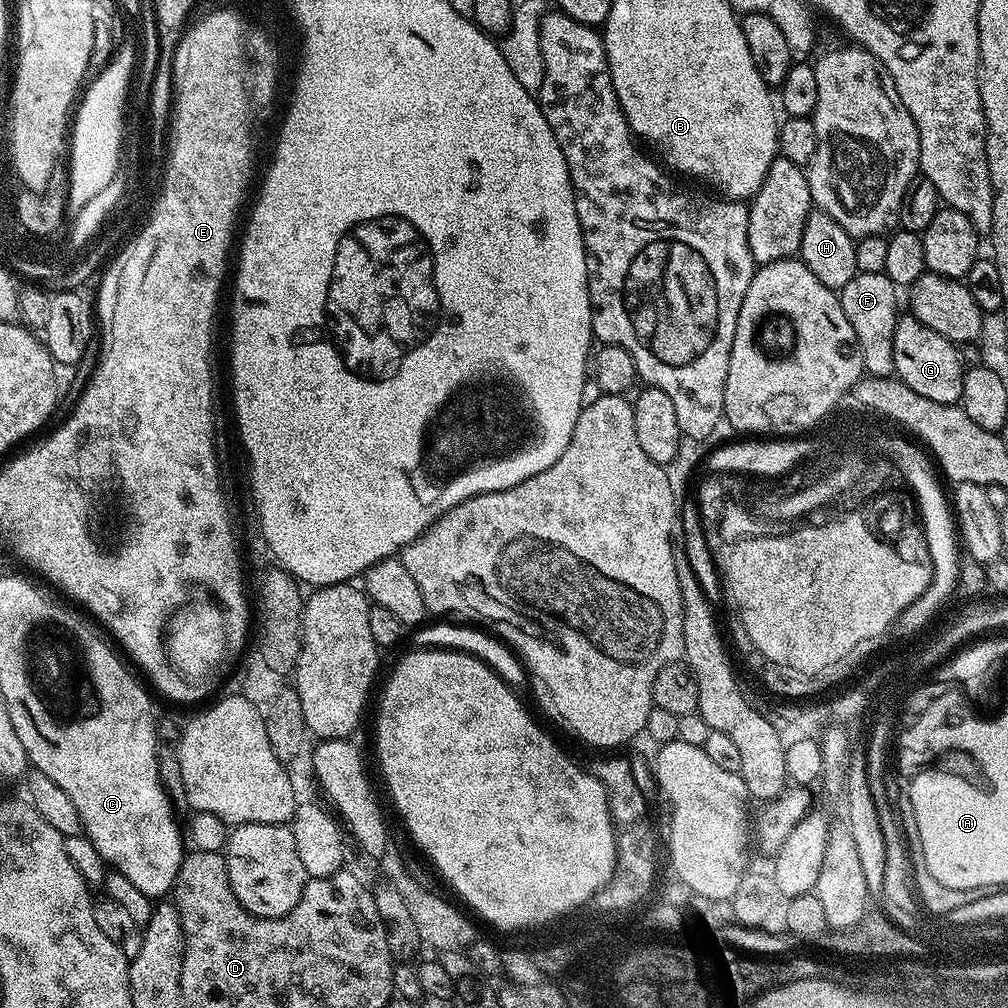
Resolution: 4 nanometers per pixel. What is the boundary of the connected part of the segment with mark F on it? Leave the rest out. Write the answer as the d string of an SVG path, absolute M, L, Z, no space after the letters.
M857 272L846 286L838 289L840 305L846 313L850 326L854 326L854 334L858 338L858 346L862 350L862 362L865 373L869 376L892 376L894 366L894 330L900 304L896 301L898 285L885 272L866 274Z

